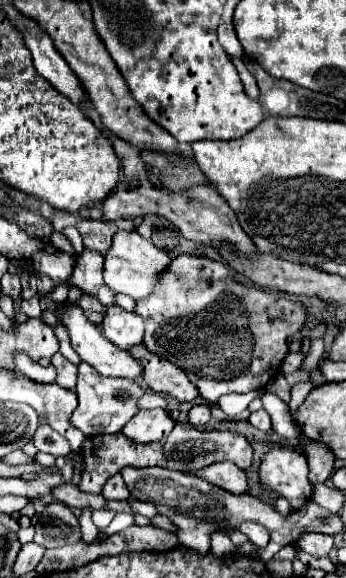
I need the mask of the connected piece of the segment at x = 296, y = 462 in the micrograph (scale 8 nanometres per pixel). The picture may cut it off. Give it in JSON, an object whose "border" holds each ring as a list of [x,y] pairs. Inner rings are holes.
{"border":[[[269,449],[259,465],[259,481],[261,487],[287,499],[293,509],[303,507],[313,495],[313,485],[307,479],[307,459],[297,449]]]}

